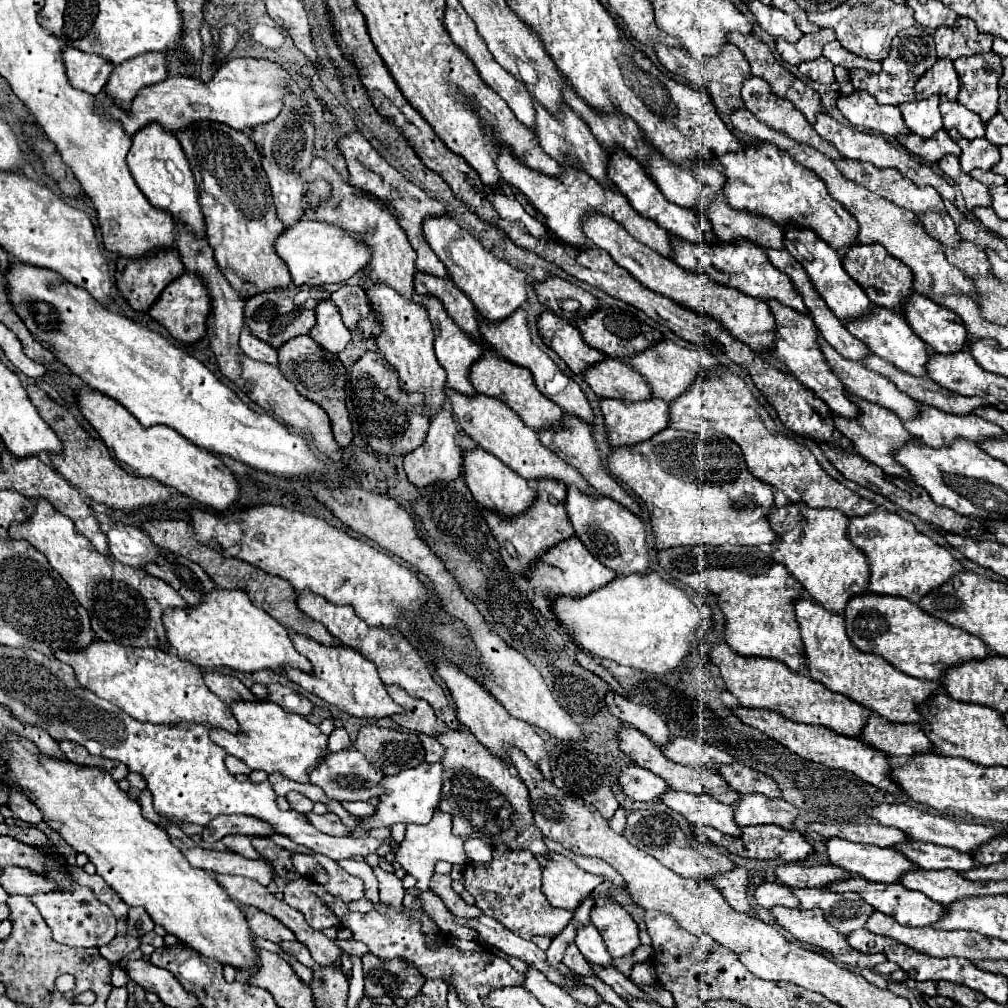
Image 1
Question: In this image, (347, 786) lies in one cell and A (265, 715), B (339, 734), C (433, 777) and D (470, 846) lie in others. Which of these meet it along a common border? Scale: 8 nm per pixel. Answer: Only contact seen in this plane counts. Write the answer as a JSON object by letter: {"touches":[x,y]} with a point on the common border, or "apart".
{"A":{"touches":[315,766]},"B":{"touches":[340,749]},"C":{"touches":[381,786]},"D":"apart"}

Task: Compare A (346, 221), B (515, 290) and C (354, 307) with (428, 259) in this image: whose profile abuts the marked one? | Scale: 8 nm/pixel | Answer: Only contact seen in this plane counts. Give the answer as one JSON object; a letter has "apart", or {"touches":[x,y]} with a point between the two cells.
{"A":{"touches":[393,217]},"B":{"touches":[429,244]},"C":"apart"}

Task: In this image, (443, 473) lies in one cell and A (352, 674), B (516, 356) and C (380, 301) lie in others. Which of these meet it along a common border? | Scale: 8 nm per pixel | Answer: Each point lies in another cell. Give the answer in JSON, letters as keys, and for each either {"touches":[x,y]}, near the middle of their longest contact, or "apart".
{"A":"apart","B":"apart","C":{"touches":[436,412]}}

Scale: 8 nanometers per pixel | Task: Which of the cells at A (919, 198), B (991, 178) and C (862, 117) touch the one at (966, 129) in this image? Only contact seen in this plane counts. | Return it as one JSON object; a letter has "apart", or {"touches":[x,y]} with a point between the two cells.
{"A":"apart","B":"apart","C":"apart"}

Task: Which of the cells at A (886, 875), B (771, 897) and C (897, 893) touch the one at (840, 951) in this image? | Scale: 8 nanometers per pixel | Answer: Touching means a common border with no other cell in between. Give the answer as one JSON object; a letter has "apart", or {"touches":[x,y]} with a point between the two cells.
{"A":"apart","B":{"touches":[784,906]},"C":"apart"}

